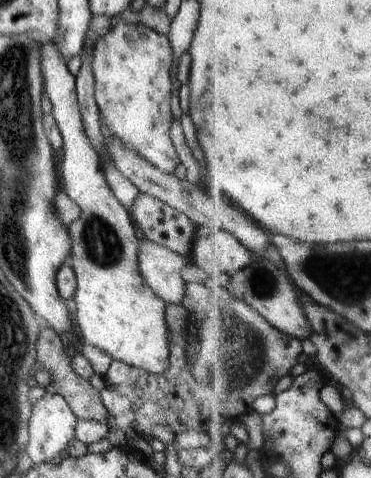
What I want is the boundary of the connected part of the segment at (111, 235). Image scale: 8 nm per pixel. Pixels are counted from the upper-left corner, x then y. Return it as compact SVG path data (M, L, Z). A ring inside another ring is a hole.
M50 40L46 43L38 42L40 45L40 67L42 67L42 79L44 79L43 93L46 93L52 103L52 117L63 137L64 157L62 157L62 170L60 171L61 188L78 207L80 217L67 225L70 235L69 266L74 270L77 281L76 291L73 299L76 303L76 318L80 335L86 343L98 347L100 351L108 353L113 360L120 360L129 366L137 367L160 375L170 367L170 349L168 349L168 323L166 323L166 303L156 297L152 287L144 281L138 269L139 240L136 237L136 229L131 221L131 215L120 205L116 195L106 181L99 164L98 155L88 137L84 135L82 119L76 97L75 77L70 74L66 62L54 43Z

